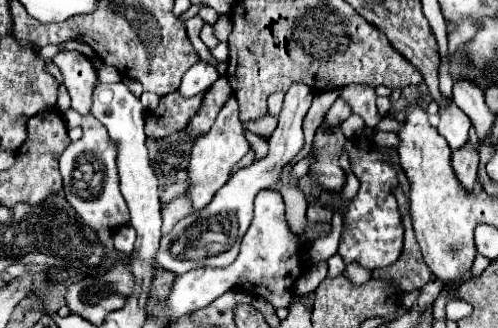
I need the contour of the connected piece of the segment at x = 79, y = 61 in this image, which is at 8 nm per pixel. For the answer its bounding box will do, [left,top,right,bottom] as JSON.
[54,51,98,115]

